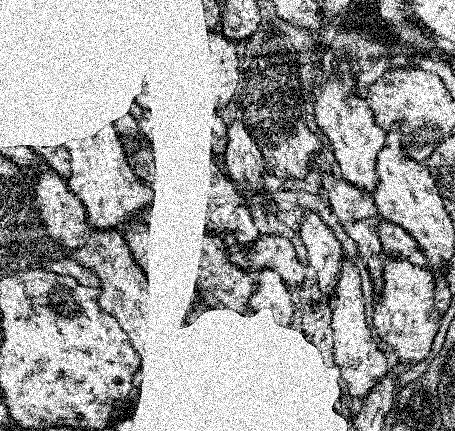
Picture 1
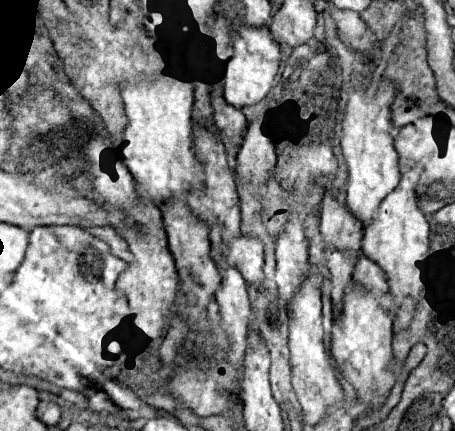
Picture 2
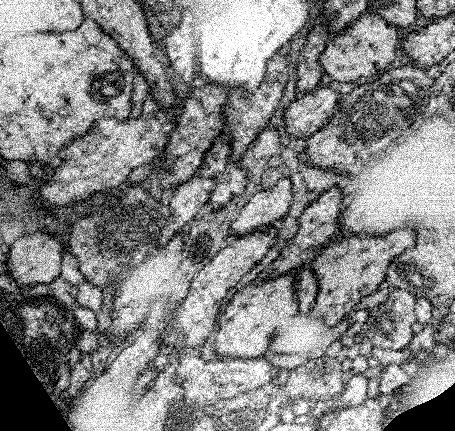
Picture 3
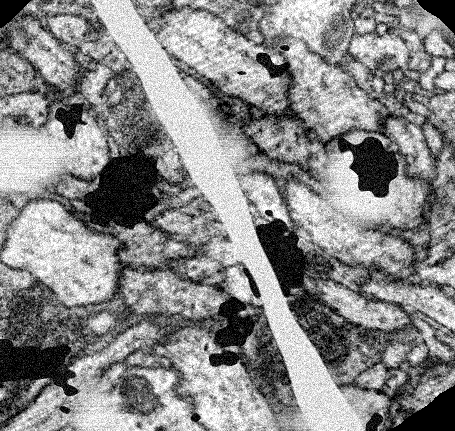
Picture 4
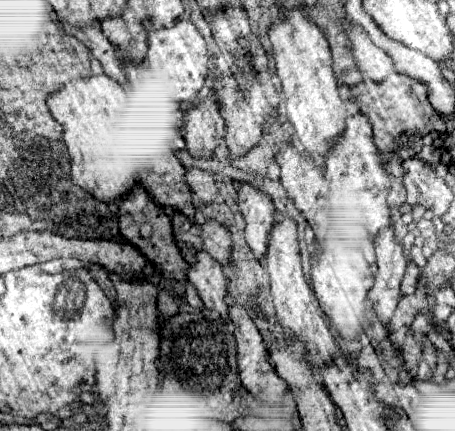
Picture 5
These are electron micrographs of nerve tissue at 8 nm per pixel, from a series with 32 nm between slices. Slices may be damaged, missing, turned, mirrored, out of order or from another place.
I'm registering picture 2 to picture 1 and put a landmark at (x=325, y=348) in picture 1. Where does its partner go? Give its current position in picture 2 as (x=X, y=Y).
(x=282, y=368)

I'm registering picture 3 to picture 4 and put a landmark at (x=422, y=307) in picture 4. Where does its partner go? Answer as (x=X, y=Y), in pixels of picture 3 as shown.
(x=140, y=340)

